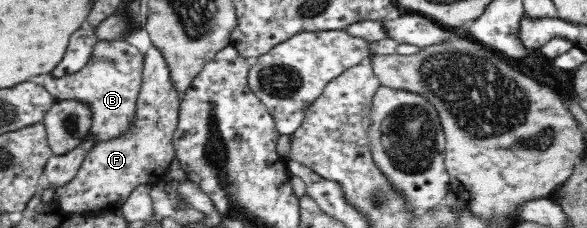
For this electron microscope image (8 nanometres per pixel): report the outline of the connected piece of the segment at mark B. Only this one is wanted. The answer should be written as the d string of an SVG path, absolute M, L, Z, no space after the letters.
M123 40L99 41L89 61L71 75L55 77L45 74L41 84L57 101L80 100L92 110L90 135L96 143L123 136L134 122L140 92L144 55L138 48Z

